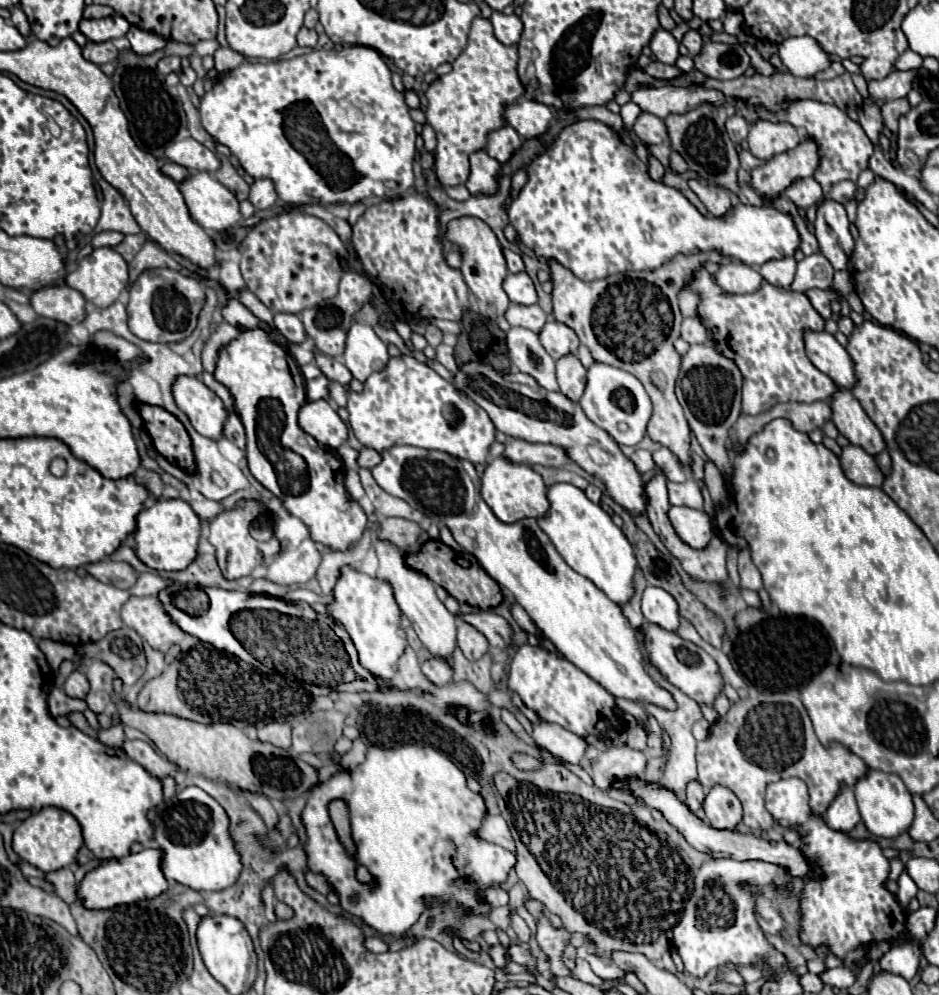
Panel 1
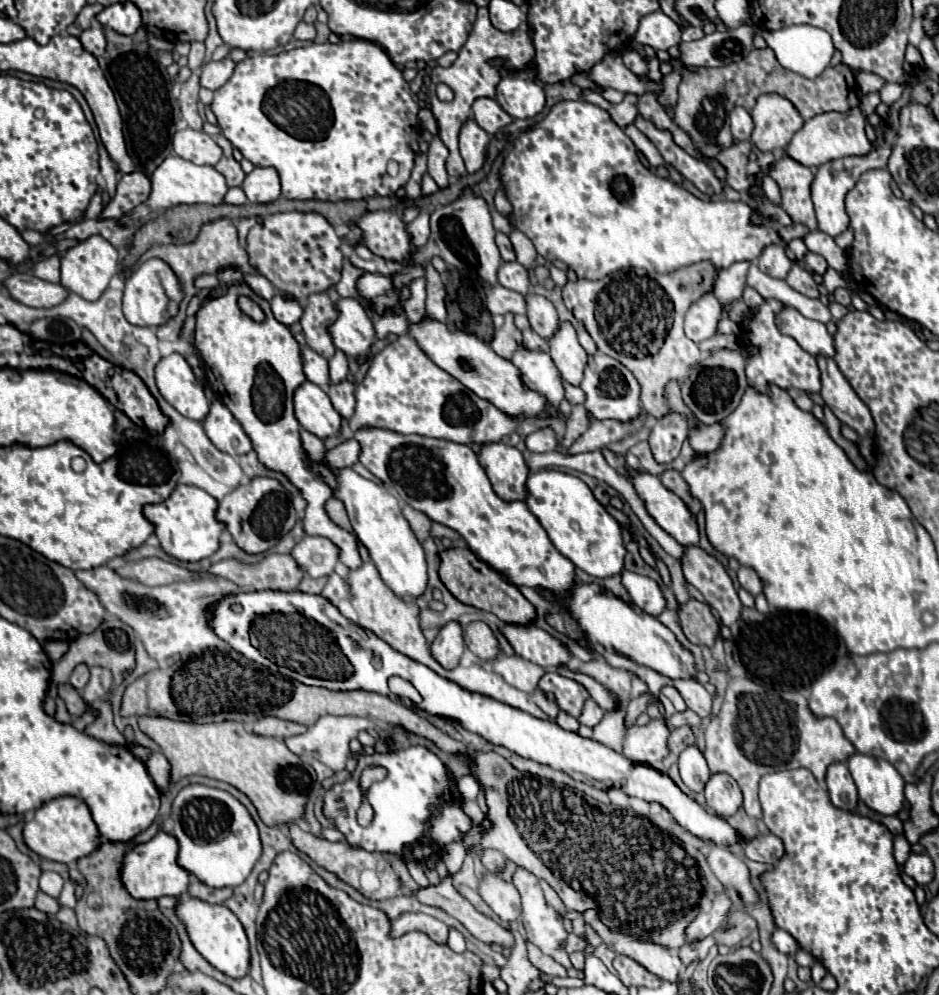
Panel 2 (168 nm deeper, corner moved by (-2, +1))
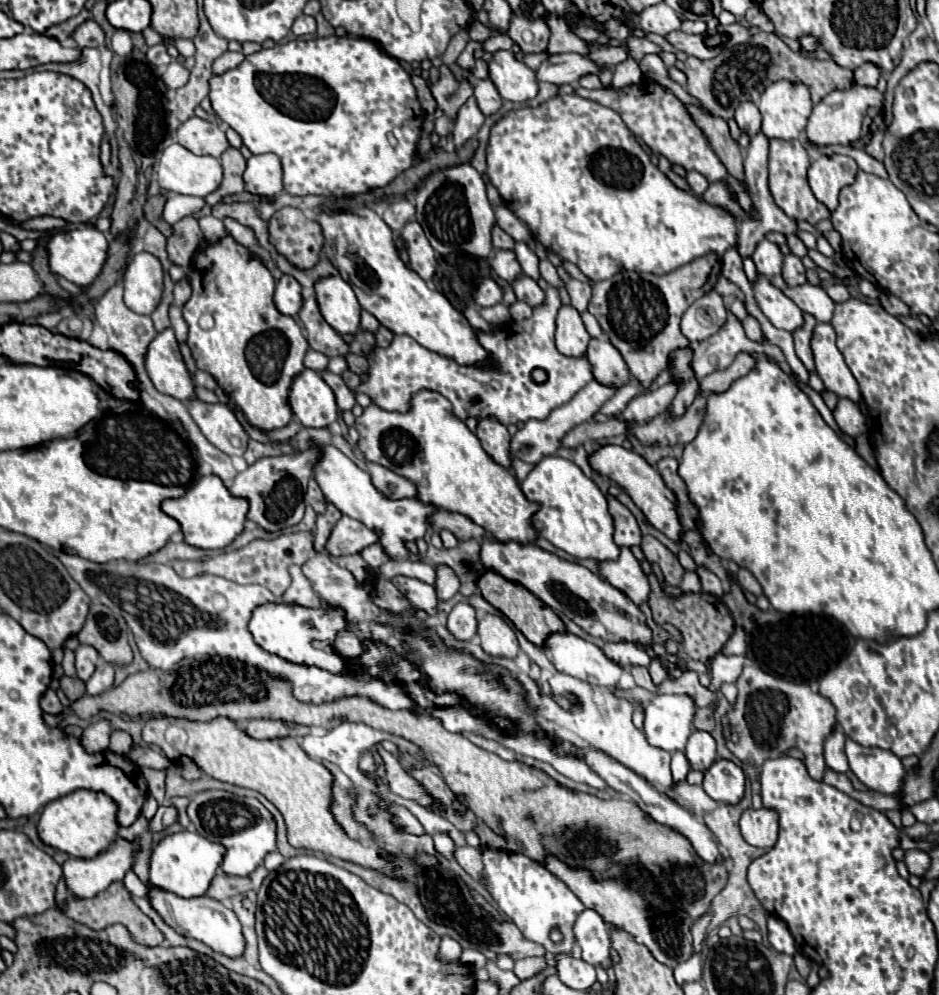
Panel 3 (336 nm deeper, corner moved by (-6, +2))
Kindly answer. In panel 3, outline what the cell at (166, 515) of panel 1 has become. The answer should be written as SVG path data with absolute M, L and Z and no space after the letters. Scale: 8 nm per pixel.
M212 474L212 476L202 476L182 498L164 500L162 510L180 522L184 540L188 544L204 550L218 550L232 544L234 538L244 530L248 504L246 500L232 496L228 488L222 484L222 480Z

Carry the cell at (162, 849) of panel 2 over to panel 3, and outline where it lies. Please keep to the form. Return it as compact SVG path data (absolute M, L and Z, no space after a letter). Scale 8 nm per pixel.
M182 830L178 834L166 836L154 850L150 858L150 884L158 886L162 890L174 892L182 898L196 898L204 896L216 870L222 864L222 856L226 850L222 844L214 844L206 840L204 836L198 836L198 832Z

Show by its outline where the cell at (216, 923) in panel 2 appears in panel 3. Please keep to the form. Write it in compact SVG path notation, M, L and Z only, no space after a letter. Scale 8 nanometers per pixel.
M148 886L148 900L152 908L162 916L162 920L172 926L178 934L196 938L204 944L208 944L212 950L222 952L230 958L242 956L244 952L244 936L242 936L242 926L236 914L220 900L214 900L210 896L200 896L200 898L182 898L174 896L172 892L162 892L162 888L150 888Z

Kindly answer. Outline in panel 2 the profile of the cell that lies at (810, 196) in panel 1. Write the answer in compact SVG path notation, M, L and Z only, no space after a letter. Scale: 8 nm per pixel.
M780 157L770 169L770 177L778 183L782 193L780 205L792 217L792 221L816 229L814 203L810 197L814 173L790 157Z

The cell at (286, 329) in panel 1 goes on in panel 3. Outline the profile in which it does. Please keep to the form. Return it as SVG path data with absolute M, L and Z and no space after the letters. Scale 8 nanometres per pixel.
M282 274L282 278L276 282L276 292L274 292L276 308L286 316L296 316L298 310L302 308L300 290L302 288L300 288L298 280L294 280L294 276Z

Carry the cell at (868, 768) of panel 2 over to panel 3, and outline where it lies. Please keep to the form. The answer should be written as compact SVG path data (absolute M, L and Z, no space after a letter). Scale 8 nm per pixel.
M846 738L846 756L850 770L870 790L882 794L898 792L904 778L904 766L896 754L882 748L866 748Z

